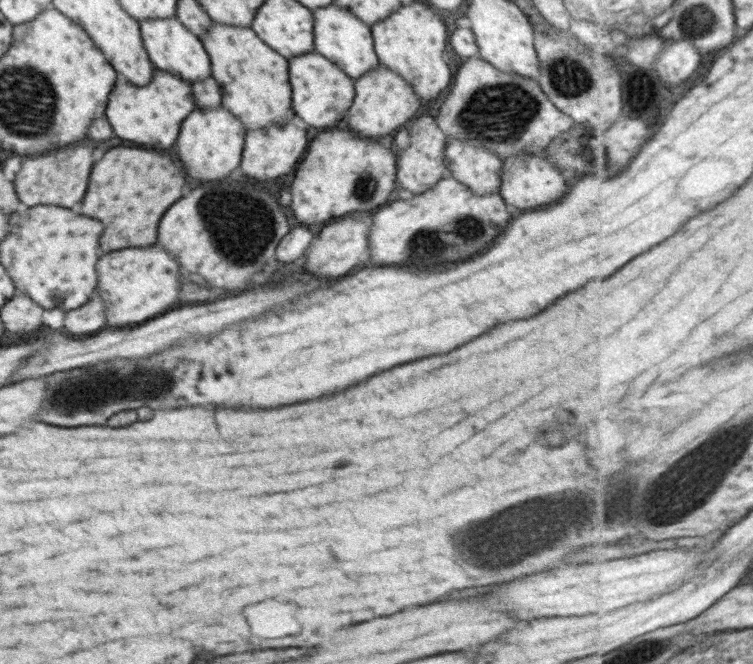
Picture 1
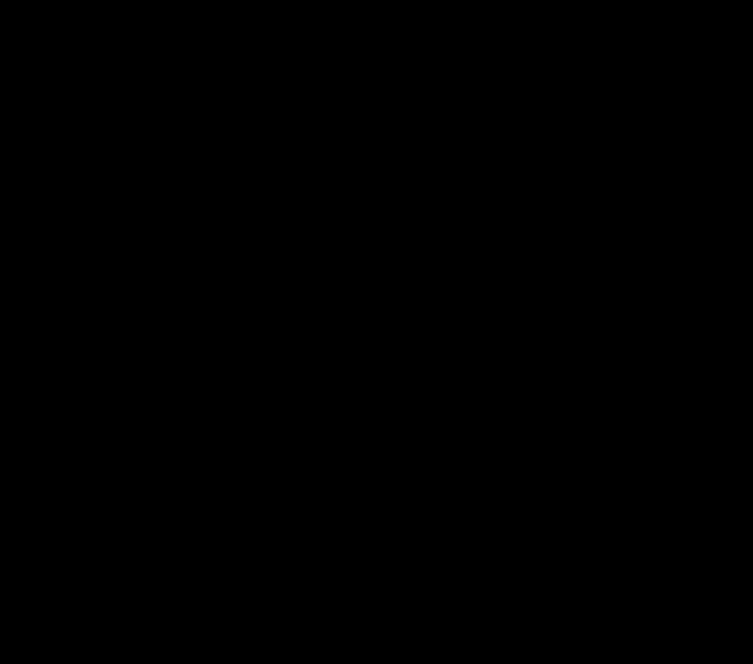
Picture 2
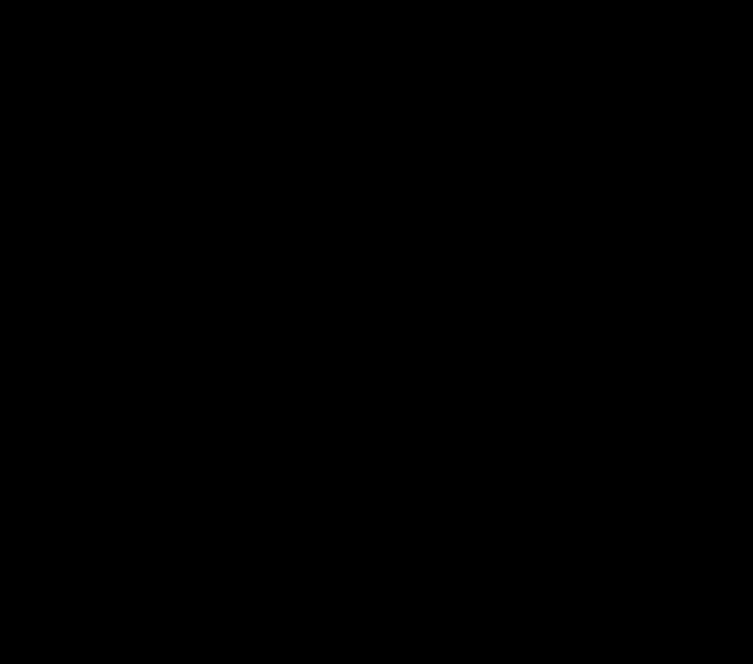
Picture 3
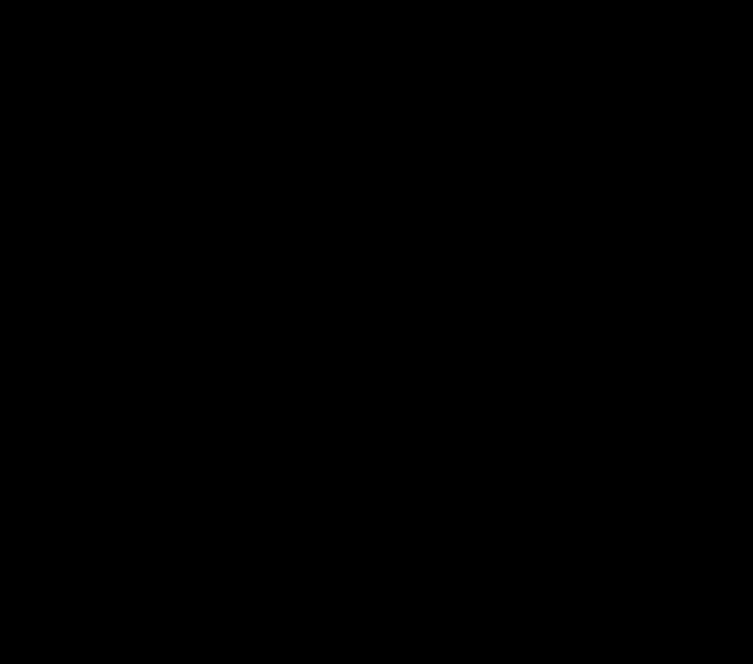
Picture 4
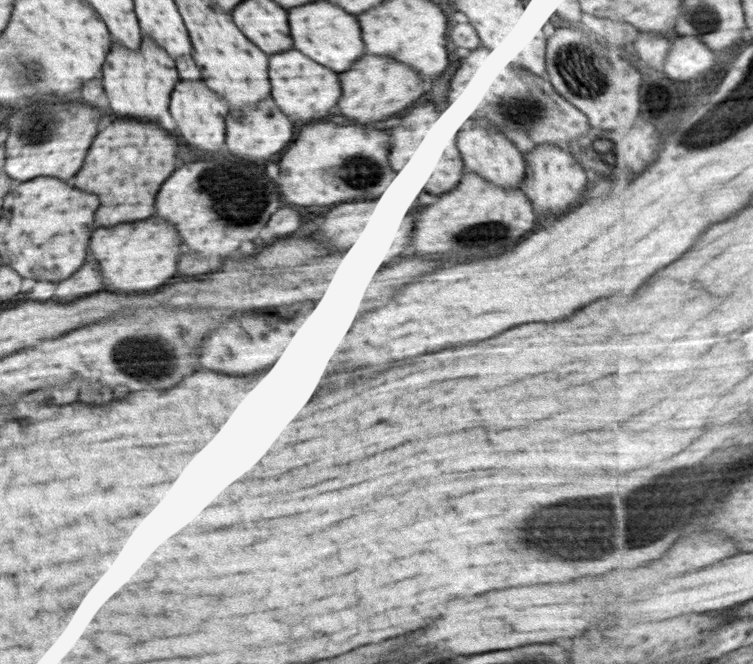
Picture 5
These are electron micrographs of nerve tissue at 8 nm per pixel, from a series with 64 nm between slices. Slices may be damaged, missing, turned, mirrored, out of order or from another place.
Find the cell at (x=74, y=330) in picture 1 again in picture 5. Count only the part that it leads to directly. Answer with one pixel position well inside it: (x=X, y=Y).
(x=90, y=279)

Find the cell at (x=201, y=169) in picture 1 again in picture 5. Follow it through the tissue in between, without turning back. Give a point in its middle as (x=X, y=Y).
(x=198, y=111)

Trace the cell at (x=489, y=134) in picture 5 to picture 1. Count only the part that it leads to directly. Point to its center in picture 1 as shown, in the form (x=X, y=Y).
(x=470, y=166)

